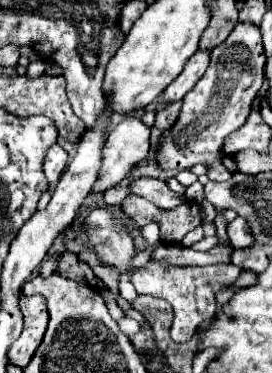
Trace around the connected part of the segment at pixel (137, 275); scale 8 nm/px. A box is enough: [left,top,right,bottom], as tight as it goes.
[132,260,242,342]

